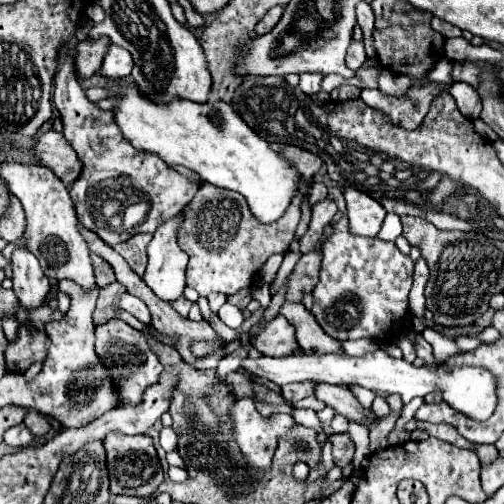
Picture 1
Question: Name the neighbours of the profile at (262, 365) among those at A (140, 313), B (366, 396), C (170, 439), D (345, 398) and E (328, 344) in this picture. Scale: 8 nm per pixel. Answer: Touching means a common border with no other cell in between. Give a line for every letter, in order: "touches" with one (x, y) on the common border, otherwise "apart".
A: apart
B: touches (362, 387)
C: apart
D: touches (332, 383)
E: touches (324, 353)

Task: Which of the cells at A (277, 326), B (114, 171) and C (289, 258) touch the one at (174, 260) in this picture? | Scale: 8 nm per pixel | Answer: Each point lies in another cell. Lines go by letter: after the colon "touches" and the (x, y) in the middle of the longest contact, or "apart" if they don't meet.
A: apart
B: touches (165, 221)
C: apart

